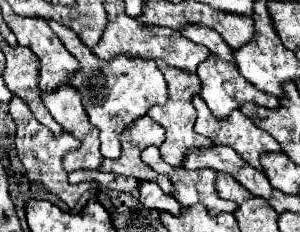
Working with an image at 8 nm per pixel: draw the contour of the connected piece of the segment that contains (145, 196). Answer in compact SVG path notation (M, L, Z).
M141 181L139 183L139 203L143 207L149 207L149 209L167 211L171 215L179 215L181 213L181 205L177 203L177 199L173 195L163 193L161 187L157 187L151 181Z

